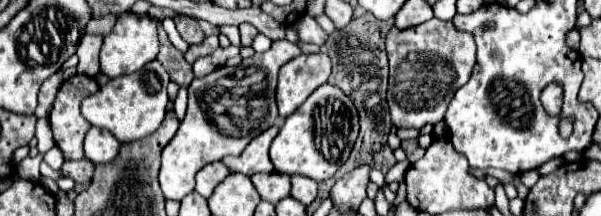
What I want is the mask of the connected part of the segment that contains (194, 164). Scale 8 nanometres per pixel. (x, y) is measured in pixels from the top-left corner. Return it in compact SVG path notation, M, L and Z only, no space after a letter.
M220 69L214 71L212 75L202 78L194 78L190 87L188 87L188 105L186 117L181 121L178 133L174 135L174 139L164 147L162 151L162 167L160 167L160 187L164 191L166 199L184 199L190 191L194 191L194 175L208 163L220 161L226 155L238 155L246 149L246 145L264 131L264 127L252 127L248 131L248 135L244 137L230 137L230 135L222 135L218 131L218 127L214 127L214 123L210 123L210 119L206 119L206 111L202 111L202 105L198 103L198 95L202 95L206 89L214 87L216 81L220 77L228 75L228 69Z

